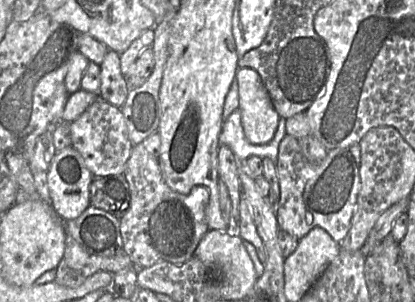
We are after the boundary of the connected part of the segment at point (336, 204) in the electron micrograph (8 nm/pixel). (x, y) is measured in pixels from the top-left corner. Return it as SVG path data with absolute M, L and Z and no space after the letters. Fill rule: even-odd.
M285 134L279 144L276 161L276 172L279 181L280 195L275 208L278 227L298 240L303 238L313 228L325 230L338 244L345 238L357 204L360 190L359 166L355 162L349 149L335 148L327 150L324 160L318 164L309 162L303 155L297 139Z

